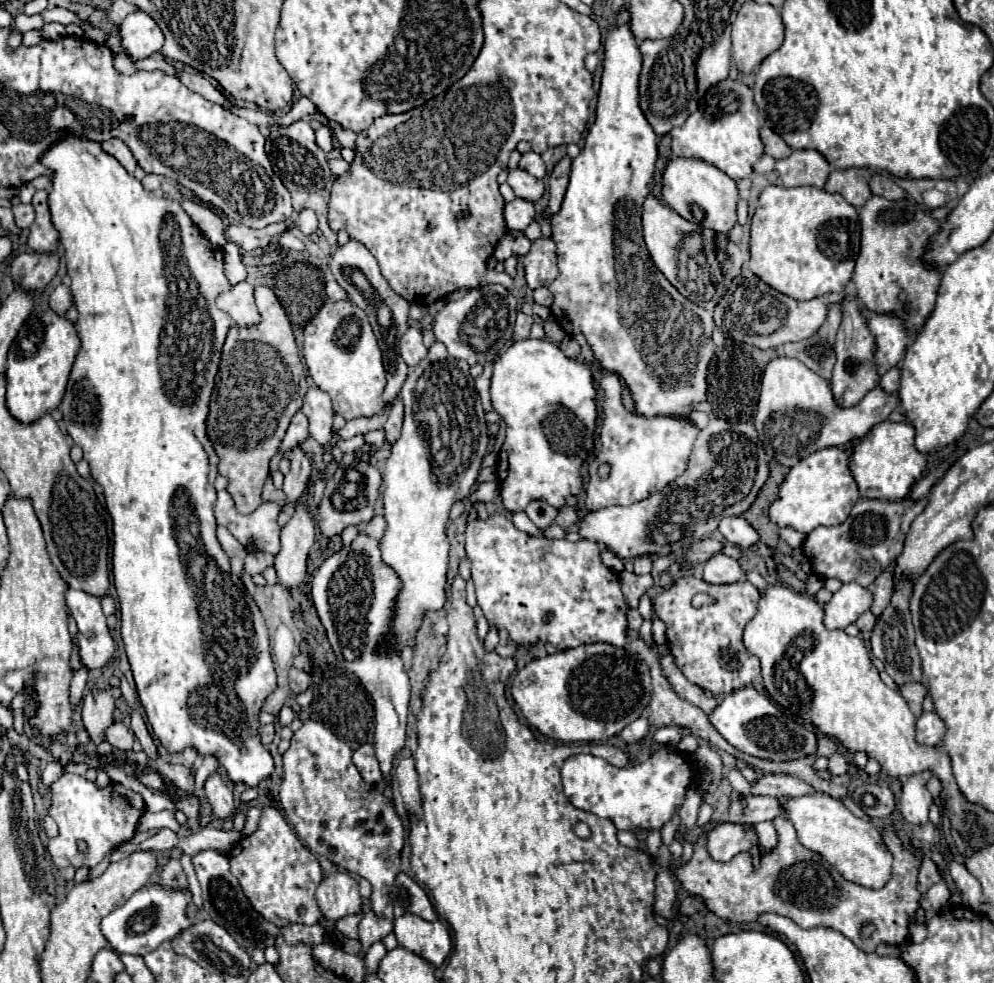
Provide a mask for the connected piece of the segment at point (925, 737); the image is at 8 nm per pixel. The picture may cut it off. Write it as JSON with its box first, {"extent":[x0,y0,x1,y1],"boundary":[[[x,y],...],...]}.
{"extent":[917,713,945,745],"boundary":[[[923,713],[917,719],[917,741],[921,745],[939,745],[945,735],[945,723],[937,713]]]}

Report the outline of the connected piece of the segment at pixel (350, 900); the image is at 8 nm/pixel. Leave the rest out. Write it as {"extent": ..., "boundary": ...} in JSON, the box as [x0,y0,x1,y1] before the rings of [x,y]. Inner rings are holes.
{"extent":[315,871,361,921],"boundary":[[[337,871],[327,875],[315,891],[317,907],[327,921],[339,921],[361,911],[361,895],[353,875]]]}

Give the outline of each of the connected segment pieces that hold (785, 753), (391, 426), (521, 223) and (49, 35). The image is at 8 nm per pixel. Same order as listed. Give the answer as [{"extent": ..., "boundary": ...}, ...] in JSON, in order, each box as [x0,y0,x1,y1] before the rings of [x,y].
[{"extent":[709,687,817,761],"boundary":[[[745,687],[725,695],[725,699],[719,701],[719,705],[709,713],[709,721],[733,747],[761,759],[789,761],[813,755],[817,749],[817,735],[813,731],[789,719],[771,699],[767,699],[753,687]]]},{"extent":[383,399,403,443],"boundary":[[[397,399],[393,403],[393,409],[391,409],[391,415],[387,419],[387,423],[383,425],[383,431],[385,431],[385,437],[389,443],[395,443],[401,435],[401,423],[403,423],[403,403],[401,399]]]},{"extent":[505,199,535,231],"boundary":[[[513,199],[509,203],[505,203],[505,223],[509,229],[515,231],[523,231],[535,217],[535,209],[533,203],[527,199]]]},{"extent":[41,23,67,41],"boundary":[[[45,23],[41,27],[41,37],[49,39],[49,41],[57,41],[57,39],[67,37],[67,33],[65,33],[65,27],[61,23]]]}]

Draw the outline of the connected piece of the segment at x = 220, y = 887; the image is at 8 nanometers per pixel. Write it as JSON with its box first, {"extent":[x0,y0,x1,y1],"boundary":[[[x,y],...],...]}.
{"extent":[193,849,279,951],"boundary":[[[213,849],[207,851],[199,851],[193,857],[193,865],[195,865],[195,873],[203,891],[203,909],[205,913],[219,925],[223,925],[229,935],[245,949],[245,951],[253,951],[255,947],[265,949],[269,945],[275,945],[277,937],[279,937],[279,929],[275,925],[271,925],[269,921],[265,921],[247,901],[247,897],[243,895],[239,881],[231,875],[229,871],[229,859]]]}

